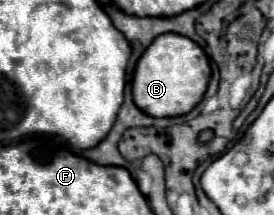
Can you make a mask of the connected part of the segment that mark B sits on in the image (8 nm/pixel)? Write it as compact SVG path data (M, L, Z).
M164 33L138 59L132 95L138 109L152 117L178 117L190 113L202 99L210 81L210 63L204 50L178 33Z

